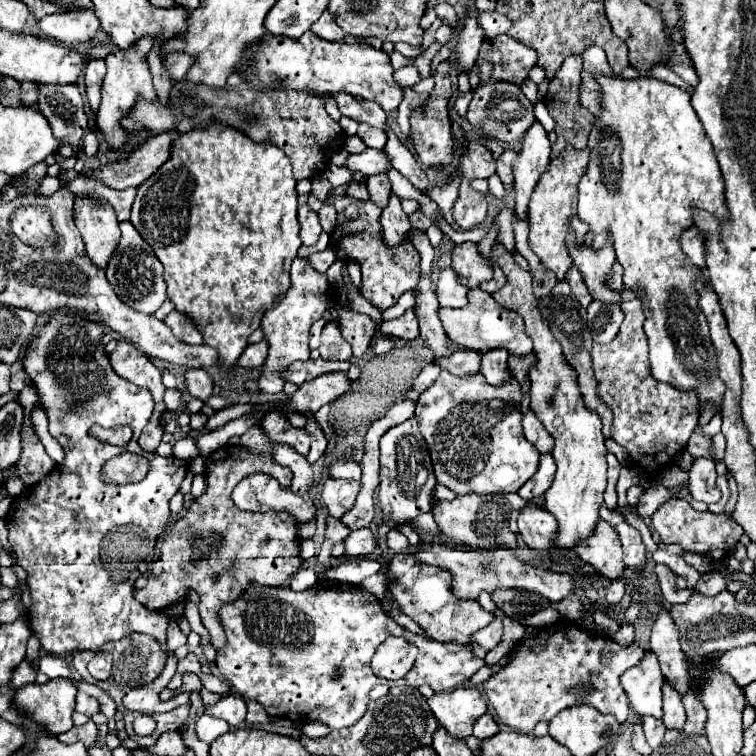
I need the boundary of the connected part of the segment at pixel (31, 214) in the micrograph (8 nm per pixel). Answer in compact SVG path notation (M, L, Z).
M26 206L26 208L16 208L10 216L10 226L12 232L26 244L32 246L48 246L52 240L56 240L56 234L52 232L50 226L50 216L46 208L40 206Z

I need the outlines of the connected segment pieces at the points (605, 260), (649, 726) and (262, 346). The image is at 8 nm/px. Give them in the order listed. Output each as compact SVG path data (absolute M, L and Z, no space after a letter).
M568 232L568 252L572 256L572 264L580 270L592 298L604 300L608 304L622 302L620 294L616 290L612 290L606 282L608 280L606 276L610 276L612 264L616 260L614 248L612 248L612 238L606 242L604 248L594 250L592 246L586 246L584 242L578 244L576 232Z
M642 716L644 722L644 734L648 744L656 750L662 746L664 734L666 734L666 724L662 722L662 718L654 718L654 716Z
M266 340L258 342L258 344L248 344L248 348L244 350L244 354L240 356L240 366L244 368L256 368L262 366L264 360L268 356L268 344Z

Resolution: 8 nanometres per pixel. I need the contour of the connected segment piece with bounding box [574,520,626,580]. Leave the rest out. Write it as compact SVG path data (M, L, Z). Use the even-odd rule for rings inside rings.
M600 520L592 538L588 538L586 544L580 542L574 546L574 552L578 552L584 562L592 564L602 576L610 580L618 580L624 574L626 566L622 560L622 544L608 522Z

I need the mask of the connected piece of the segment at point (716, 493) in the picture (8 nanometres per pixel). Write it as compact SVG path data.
M696 458L690 470L690 494L697 501L712 504L720 500L720 488L716 486L716 462L710 458Z

